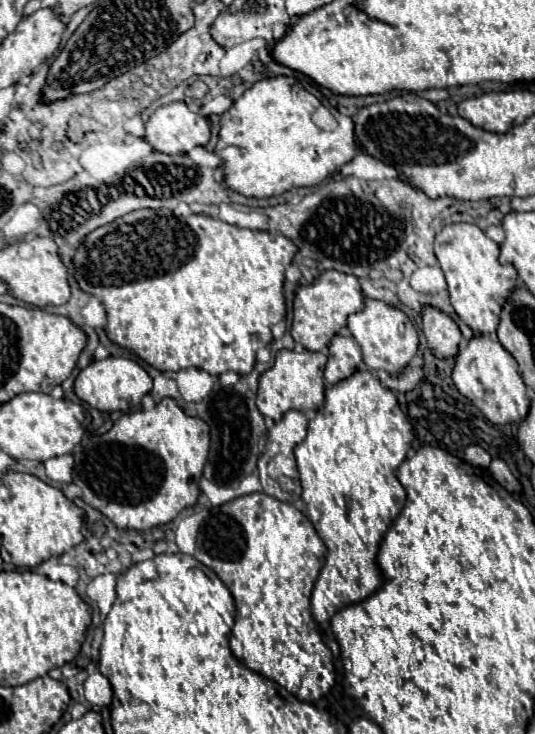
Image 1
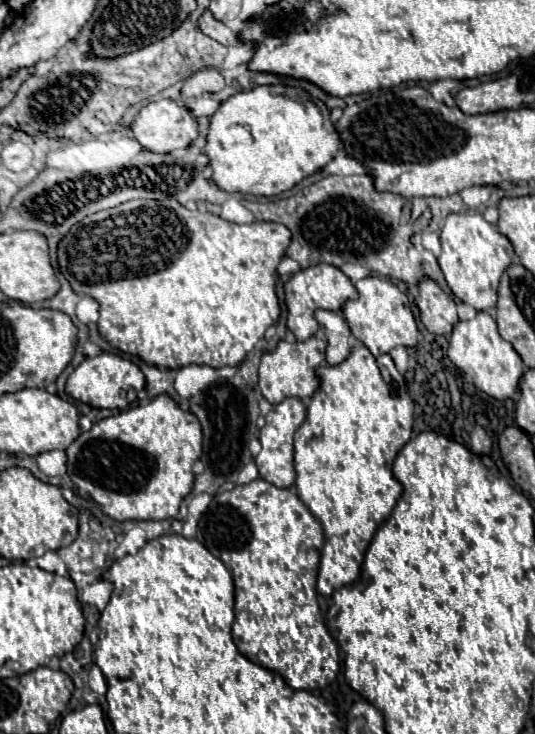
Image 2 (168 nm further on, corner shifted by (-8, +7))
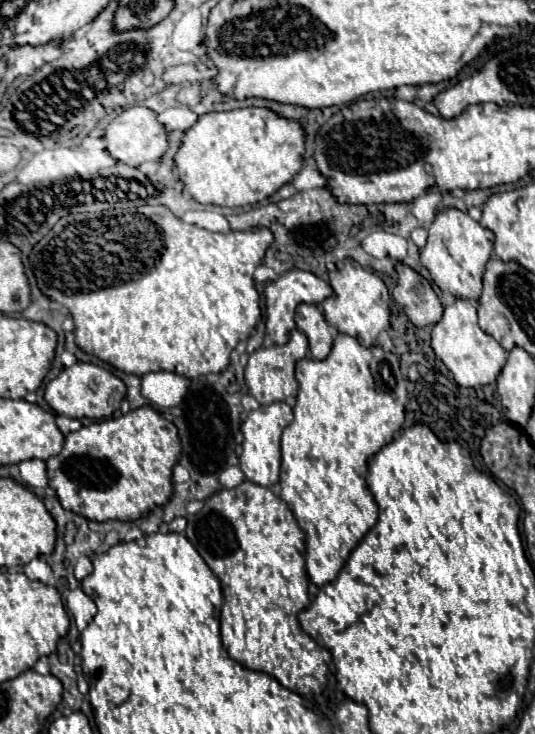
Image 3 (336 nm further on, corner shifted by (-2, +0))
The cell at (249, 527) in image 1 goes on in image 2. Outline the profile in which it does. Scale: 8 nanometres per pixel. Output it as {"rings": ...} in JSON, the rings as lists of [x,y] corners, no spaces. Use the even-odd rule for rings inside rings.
{"rings":[[[252,481],[248,485],[236,485],[232,487],[230,491],[220,491],[214,495],[210,507],[208,507],[208,513],[202,517],[202,521],[198,523],[198,535],[196,539],[214,555],[218,557],[232,573],[234,577],[234,585],[236,585],[236,607],[234,607],[234,613],[236,613],[236,619],[234,619],[234,625],[232,625],[232,637],[234,637],[234,643],[238,647],[238,651],[248,657],[252,663],[256,665],[262,665],[270,671],[276,671],[284,677],[284,681],[294,687],[294,689],[304,689],[304,691],[314,691],[314,689],[322,689],[326,687],[338,673],[338,661],[339,659],[339,646],[335,639],[332,639],[324,617],[320,613],[320,607],[318,607],[318,593],[316,593],[316,577],[318,577],[318,567],[320,567],[320,553],[322,553],[322,547],[326,543],[324,539],[324,531],[322,531],[322,525],[320,521],[310,513],[310,509],[300,501],[300,497],[290,491],[290,489],[278,489],[274,485],[270,485],[268,481]]]}

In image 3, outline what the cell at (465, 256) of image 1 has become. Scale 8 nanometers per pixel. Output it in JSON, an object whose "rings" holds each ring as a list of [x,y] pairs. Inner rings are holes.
{"rings":[[[444,208],[436,214],[428,228],[426,246],[420,248],[420,262],[428,268],[432,282],[452,296],[468,296],[468,300],[480,298],[484,266],[492,256],[492,232],[472,220],[458,208]]]}

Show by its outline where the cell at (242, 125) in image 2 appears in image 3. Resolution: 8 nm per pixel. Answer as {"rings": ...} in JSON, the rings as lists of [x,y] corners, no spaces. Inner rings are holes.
{"rings":[[[266,108],[210,112],[186,130],[174,164],[188,192],[200,204],[248,206],[288,184],[302,168],[304,132],[294,120],[280,120]]]}

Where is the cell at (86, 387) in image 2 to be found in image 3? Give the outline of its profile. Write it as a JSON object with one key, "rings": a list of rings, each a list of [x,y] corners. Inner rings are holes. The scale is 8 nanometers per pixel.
{"rings":[[[76,362],[70,368],[64,368],[54,380],[50,380],[44,388],[44,400],[46,404],[62,416],[68,418],[108,418],[112,416],[120,402],[126,396],[126,386],[120,378],[116,378],[112,372],[104,370],[102,366],[96,364],[84,364],[84,362]]]}

